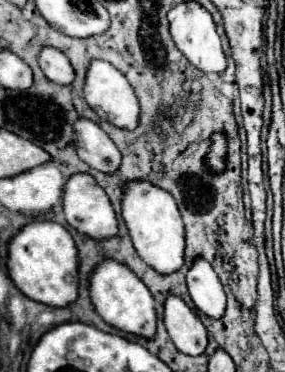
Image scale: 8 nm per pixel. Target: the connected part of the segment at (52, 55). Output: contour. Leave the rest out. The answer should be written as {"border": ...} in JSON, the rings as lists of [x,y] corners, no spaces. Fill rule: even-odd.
{"border":[[[52,46],[42,48],[38,54],[38,64],[44,76],[52,82],[70,84],[74,80],[74,70],[72,70],[70,60],[58,48],[52,48]]]}

